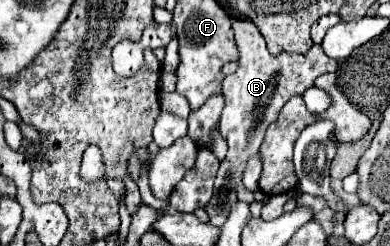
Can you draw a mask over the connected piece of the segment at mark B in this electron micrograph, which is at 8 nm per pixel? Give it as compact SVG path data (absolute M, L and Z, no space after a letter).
M234 20L232 22L234 34L236 34L236 46L240 52L240 66L234 74L224 78L222 90L226 98L226 106L220 116L220 134L228 142L228 154L220 162L220 170L214 182L214 196L206 204L206 212L210 216L210 224L220 228L232 204L236 198L236 184L242 180L244 166L250 156L254 156L260 150L262 138L266 128L278 118L282 106L296 94L304 94L306 88L314 84L314 80L320 74L336 72L336 60L328 58L320 44L312 44L312 48L306 54L290 54L282 52L278 56L272 56L266 48L266 42L260 34L260 30L254 26L252 20Z

